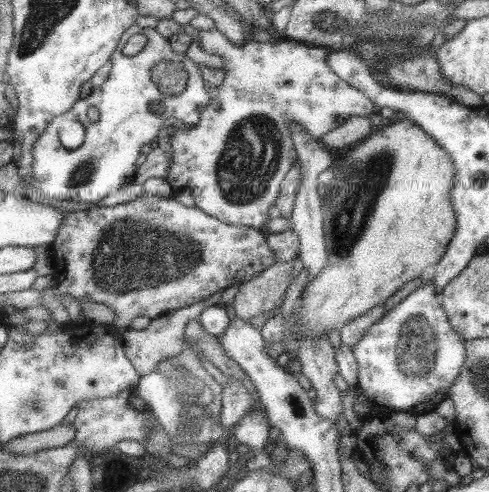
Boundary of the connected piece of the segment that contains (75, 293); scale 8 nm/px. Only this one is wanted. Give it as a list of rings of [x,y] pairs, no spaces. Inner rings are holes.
[[[143,194],[132,202],[117,204],[113,207],[101,206],[77,212],[64,212],[61,224],[59,224],[57,232],[55,232],[55,238],[49,244],[53,254],[53,283],[59,288],[61,293],[67,293],[67,295],[79,302],[95,302],[105,304],[106,307],[109,307],[111,312],[115,313],[115,320],[109,326],[120,336],[129,329],[129,321],[135,317],[145,317],[148,319],[159,317],[167,311],[189,306],[211,296],[211,294],[215,294],[215,292],[238,286],[259,275],[265,268],[274,264],[274,253],[267,247],[265,238],[266,234],[262,230],[225,224],[223,221],[207,216],[205,212],[201,212],[198,208],[182,206],[173,198],[161,198],[159,196],[147,196]]]

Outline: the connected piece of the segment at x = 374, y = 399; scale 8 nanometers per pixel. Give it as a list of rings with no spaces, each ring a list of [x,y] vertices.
[[[426,280],[410,292],[379,321],[371,324],[353,345],[357,362],[357,382],[361,399],[375,406],[425,414],[447,398],[447,390],[465,358],[466,340],[453,331],[435,294],[433,282]]]

